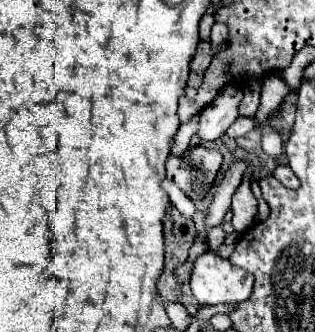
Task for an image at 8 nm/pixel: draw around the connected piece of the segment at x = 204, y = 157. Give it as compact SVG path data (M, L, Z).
M195 146L187 152L191 156L191 166L183 166L181 158L169 156L167 160L167 178L177 182L177 186L191 198L203 198L221 166L221 152L219 150L207 150L203 146Z

